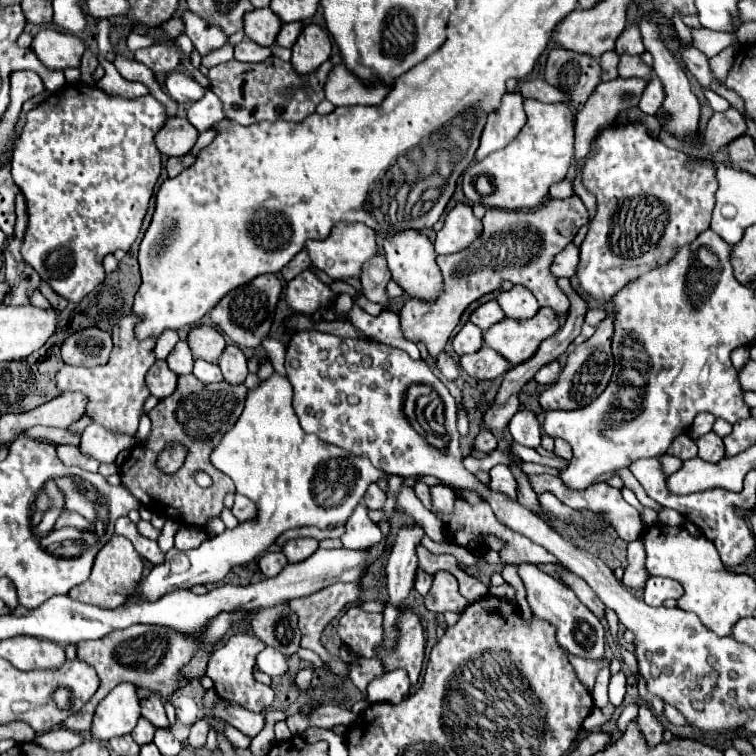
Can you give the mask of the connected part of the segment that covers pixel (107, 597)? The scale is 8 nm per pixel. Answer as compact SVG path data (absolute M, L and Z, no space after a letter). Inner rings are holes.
M113 535L105 543L105 547L97 553L91 577L87 581L83 581L81 585L75 585L67 595L71 599L83 601L83 603L91 603L91 605L97 605L103 609L113 609L113 607L123 605L125 597L129 593L133 593L137 581L141 579L141 573L143 573L143 561L141 561L141 557L137 557L137 551L133 549L133 545L125 537Z

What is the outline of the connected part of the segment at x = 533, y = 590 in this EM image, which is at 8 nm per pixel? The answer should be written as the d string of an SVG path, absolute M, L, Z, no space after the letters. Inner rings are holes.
M519 563L517 573L525 585L531 613L557 629L557 641L563 649L589 659L601 659L605 655L605 629L601 621L577 599L577 595L565 583L543 573L535 563Z

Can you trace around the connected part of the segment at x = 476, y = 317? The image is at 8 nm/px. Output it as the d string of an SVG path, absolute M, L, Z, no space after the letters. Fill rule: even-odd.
M493 299L493 301L487 301L487 303L479 305L479 307L471 313L469 321L475 323L477 327L481 327L481 329L485 331L485 329L489 329L493 323L499 323L503 317L505 317L503 309L501 309L501 307L497 305L497 301Z

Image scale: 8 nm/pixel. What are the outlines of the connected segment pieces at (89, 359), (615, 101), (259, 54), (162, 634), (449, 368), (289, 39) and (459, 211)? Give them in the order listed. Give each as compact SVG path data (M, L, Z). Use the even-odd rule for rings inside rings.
M87 327L71 333L61 345L61 357L67 365L105 365L111 353L111 335L99 327Z
M613 79L613 81L603 81L597 85L597 89L591 93L585 105L577 111L577 125L575 125L575 159L577 161L581 161L587 155L589 143L599 135L601 129L605 129L607 125L615 121L621 109L629 109L639 103L645 85L647 81L641 81L641 79Z
M243 39L241 43L235 45L235 59L245 61L245 63L261 63L271 55L269 47L261 47L255 41Z
M237 609L237 611L221 611L217 617L213 617L207 627L199 633L199 635L185 635L185 633L177 633L171 627L161 627L161 625L131 625L127 629L115 629L109 635L101 637L101 639L91 639L91 641L81 641L77 645L77 657L85 663L89 663L97 675L99 675L99 689L97 693L89 699L89 703L75 715L67 717L65 721L59 723L59 727L75 731L75 733L85 733L89 731L95 707L99 705L99 701L119 683L123 681L133 681L133 685L137 687L145 687L153 693L161 693L163 699L169 699L177 689L179 689L179 681L183 677L183 667L193 661L201 651L211 649L213 645L221 643L223 635L229 631L231 625L239 623L241 619L245 619L245 615L249 615L249 611Z
M445 351L437 357L437 369L439 369L447 379L457 379L457 377L459 377L459 369L457 369L453 357L447 355Z
M297 21L297 23L285 23L285 25L281 27L277 39L275 39L275 45L277 45L277 47L291 47L291 45L295 43L295 39L299 37L301 27L303 27L303 23L299 23L299 21Z
M461 203L447 213L443 229L437 233L435 239L435 251L439 255L463 251L481 235L481 229L483 225L473 215L471 207Z

